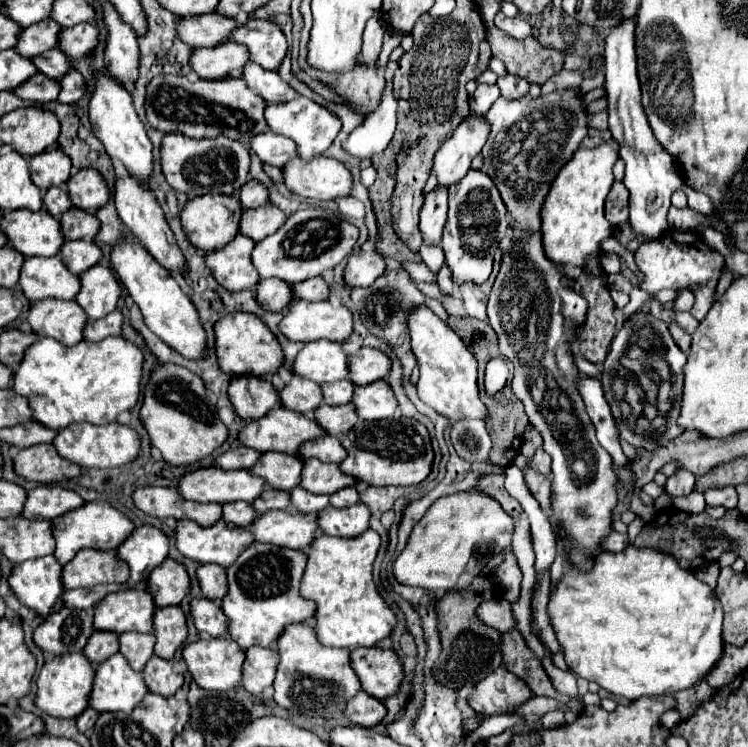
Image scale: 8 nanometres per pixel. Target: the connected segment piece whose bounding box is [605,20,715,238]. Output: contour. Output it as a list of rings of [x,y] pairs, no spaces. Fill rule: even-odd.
[[[629,20],[613,28],[607,34],[605,92],[607,92],[608,100],[608,129],[619,145],[619,158],[625,162],[623,182],[631,192],[629,222],[637,234],[655,238],[667,232],[667,210],[671,206],[671,194],[675,190],[686,190],[689,207],[710,219],[715,208],[707,195],[685,186],[675,158],[667,154],[667,150],[659,144],[659,140],[655,138],[649,126],[647,114],[641,106],[641,88],[639,88],[639,78],[637,78],[637,56],[635,56],[633,30],[635,30],[635,20]]]

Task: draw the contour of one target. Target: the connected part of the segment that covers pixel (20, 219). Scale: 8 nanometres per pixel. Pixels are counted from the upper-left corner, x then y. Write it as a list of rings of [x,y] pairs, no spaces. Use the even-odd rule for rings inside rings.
[[[45,210],[5,212],[1,232],[23,256],[57,256],[57,250],[61,250],[59,246],[63,244],[59,220]]]

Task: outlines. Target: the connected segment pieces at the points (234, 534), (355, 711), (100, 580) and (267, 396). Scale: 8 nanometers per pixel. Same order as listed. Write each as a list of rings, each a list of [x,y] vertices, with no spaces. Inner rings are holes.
[[[189,518],[177,520],[175,526],[175,546],[177,550],[191,560],[197,560],[199,564],[219,564],[223,568],[229,568],[239,554],[253,542],[253,534],[249,530],[241,530],[239,526],[229,526],[227,522],[215,522],[213,526],[197,526],[197,522],[189,522]]]
[[[363,690],[357,692],[357,696],[353,696],[343,712],[351,724],[363,726],[363,728],[371,728],[375,724],[379,724],[385,718],[385,706],[381,704],[381,700],[367,696]]]
[[[79,550],[77,556],[61,570],[61,582],[65,590],[93,588],[97,584],[125,584],[127,566],[117,562],[113,550]]]
[[[255,376],[231,378],[227,394],[237,416],[243,420],[257,420],[279,404],[279,394],[273,384]]]

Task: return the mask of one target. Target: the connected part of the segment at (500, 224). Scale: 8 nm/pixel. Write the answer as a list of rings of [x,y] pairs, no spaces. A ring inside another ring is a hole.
[[[469,170],[469,174],[465,174],[465,178],[457,186],[449,188],[449,218],[443,228],[441,248],[445,250],[445,264],[449,266],[455,284],[483,284],[489,278],[493,270],[493,256],[499,248],[499,242],[505,238],[507,228],[509,228],[507,208],[499,196],[495,182],[485,172]]]

